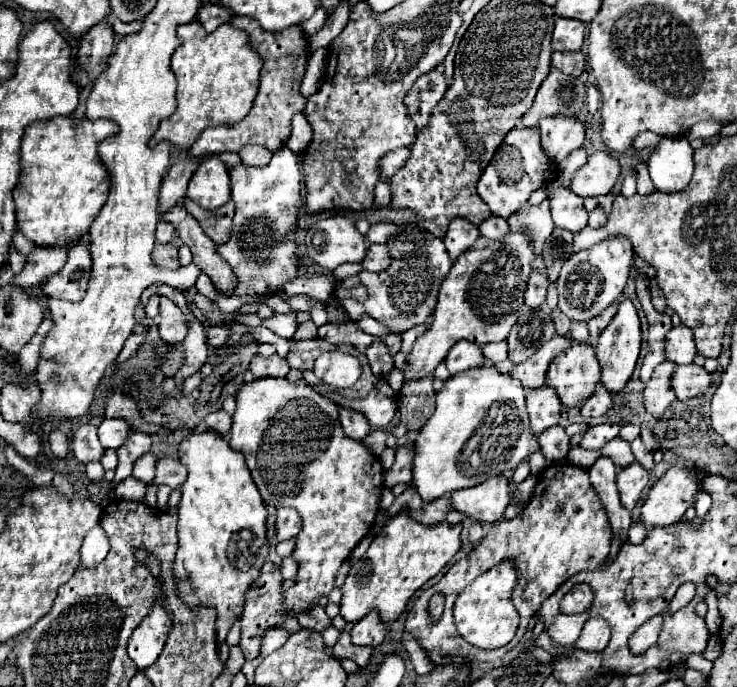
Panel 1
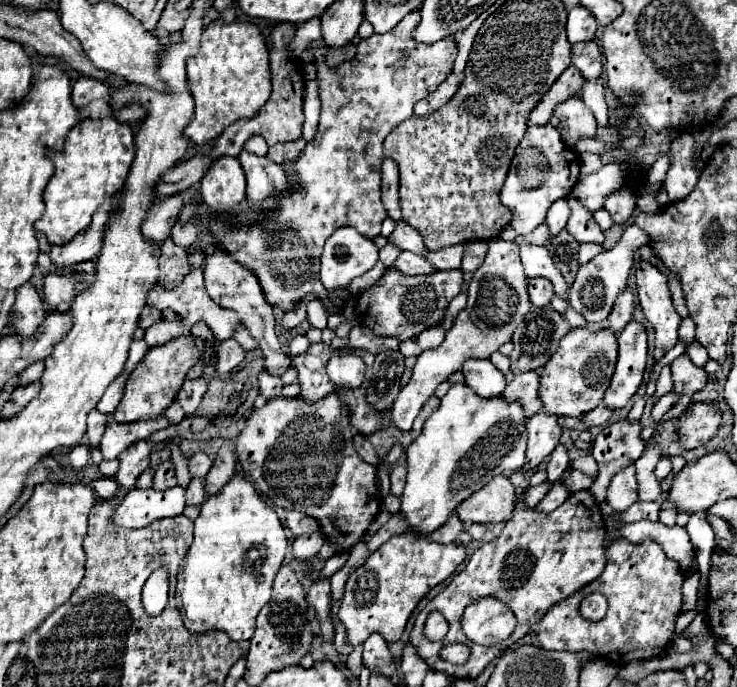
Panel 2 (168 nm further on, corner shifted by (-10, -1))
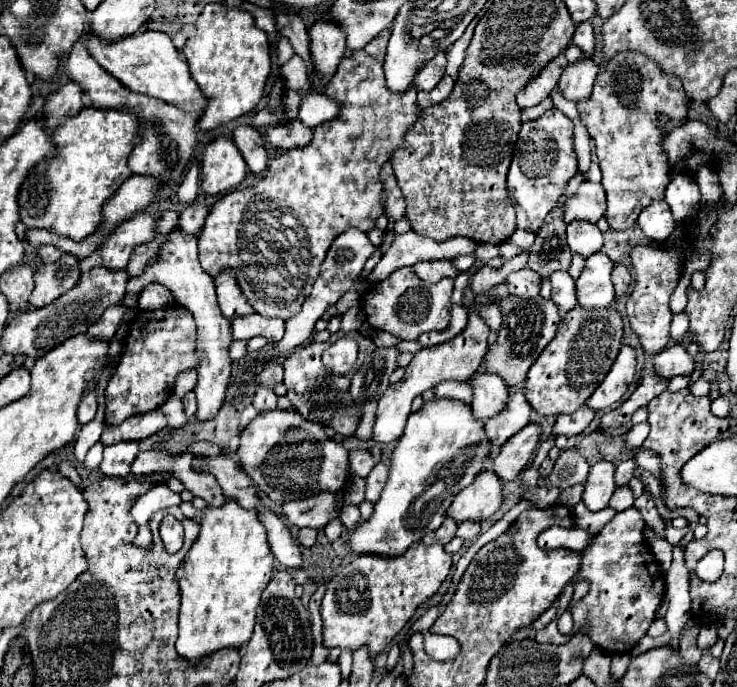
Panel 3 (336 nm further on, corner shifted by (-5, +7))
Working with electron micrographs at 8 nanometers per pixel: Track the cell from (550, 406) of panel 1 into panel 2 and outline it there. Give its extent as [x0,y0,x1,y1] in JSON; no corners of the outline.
[519,411,561,473]

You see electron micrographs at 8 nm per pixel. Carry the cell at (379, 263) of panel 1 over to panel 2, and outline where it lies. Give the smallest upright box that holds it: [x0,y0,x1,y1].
[395,251,437,275]

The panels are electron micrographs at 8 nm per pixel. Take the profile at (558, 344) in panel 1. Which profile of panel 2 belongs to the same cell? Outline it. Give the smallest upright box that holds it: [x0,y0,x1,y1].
[503,371,543,417]

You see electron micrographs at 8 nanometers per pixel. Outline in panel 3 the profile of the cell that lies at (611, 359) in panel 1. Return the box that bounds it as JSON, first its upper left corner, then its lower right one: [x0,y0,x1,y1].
[586,345,636,411]

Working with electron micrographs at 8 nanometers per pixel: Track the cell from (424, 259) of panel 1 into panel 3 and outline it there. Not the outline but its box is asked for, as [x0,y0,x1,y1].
[362,267,454,339]

